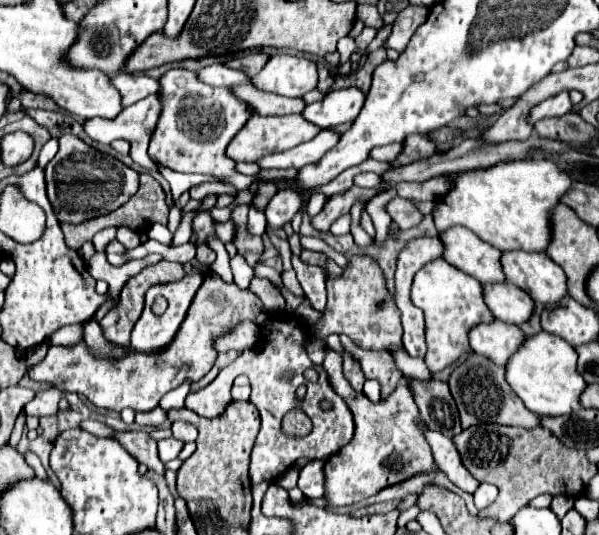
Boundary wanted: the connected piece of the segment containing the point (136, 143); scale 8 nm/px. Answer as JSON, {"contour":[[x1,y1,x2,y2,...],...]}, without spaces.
{"contour":[[148,96,128,108,124,108,116,118,90,118,86,120,84,124,84,132,94,140,94,142,100,142,100,144,110,144,114,142,116,138,124,138,130,142,132,146,132,152,130,152,130,158,146,168,146,170,158,170,158,166,152,162,152,158,148,156,148,142,150,142,150,130,154,130,156,122,158,122,158,114,160,114,160,102,158,102,158,96]]}

